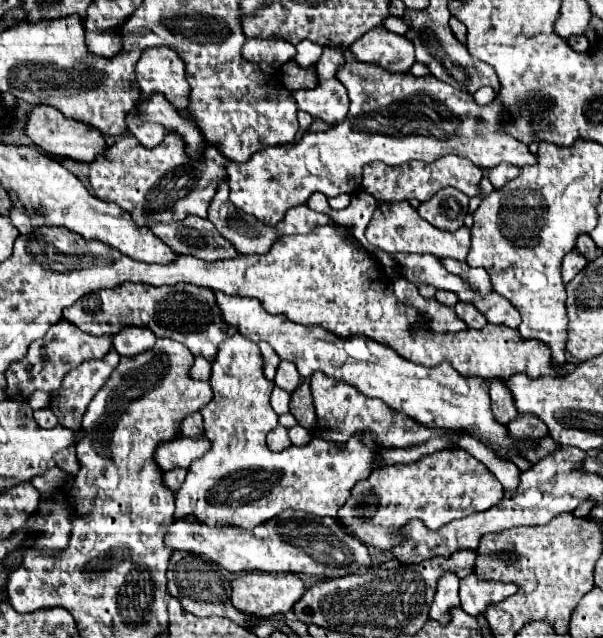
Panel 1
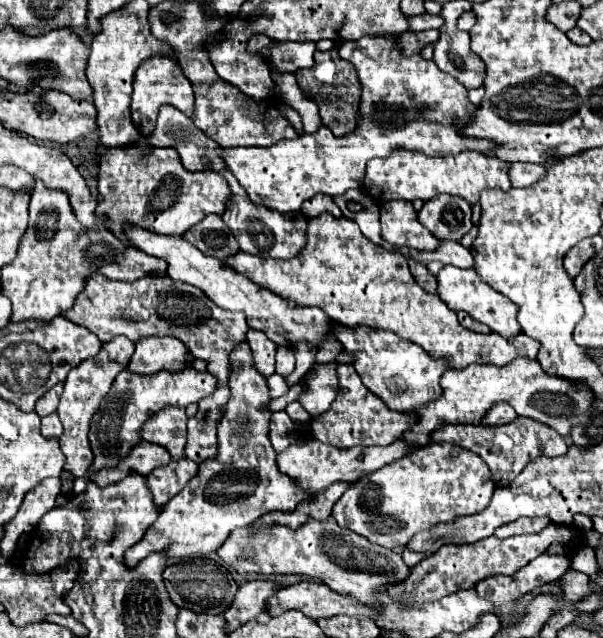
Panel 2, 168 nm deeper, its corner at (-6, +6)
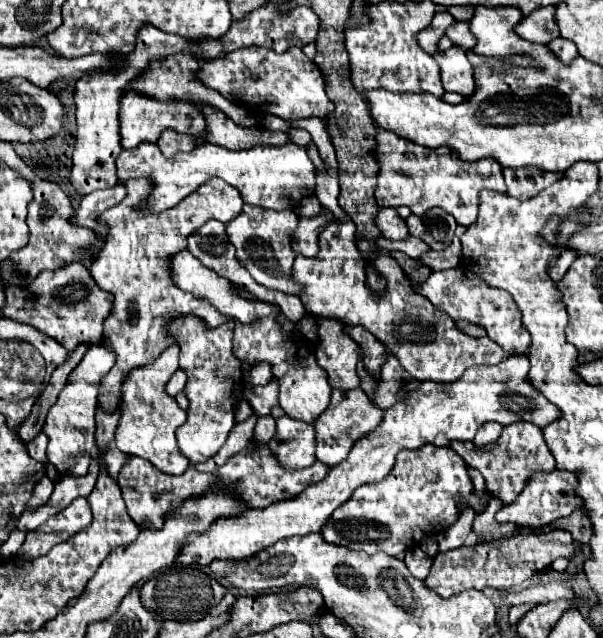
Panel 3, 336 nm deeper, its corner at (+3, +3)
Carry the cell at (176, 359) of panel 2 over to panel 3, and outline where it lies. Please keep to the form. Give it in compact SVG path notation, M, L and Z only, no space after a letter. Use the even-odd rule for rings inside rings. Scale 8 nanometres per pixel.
M173 346L165 350L149 366L129 372L129 378L125 378L125 386L123 386L121 418L115 432L115 446L121 452L145 458L163 474L173 474L173 476L179 476L189 468L189 460L183 456L175 440L175 430L185 422L187 412L181 410L177 402L165 392L167 380L179 368L177 356L179 356L179 348Z

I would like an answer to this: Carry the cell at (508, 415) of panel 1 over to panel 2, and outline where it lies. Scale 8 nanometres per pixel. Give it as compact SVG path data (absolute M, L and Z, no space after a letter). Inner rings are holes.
M498 401L498 403L494 403L492 407L490 407L490 411L484 415L484 425L506 425L506 423L510 423L510 421L514 421L518 415L516 415L516 411L508 405L508 403L502 403L502 401Z

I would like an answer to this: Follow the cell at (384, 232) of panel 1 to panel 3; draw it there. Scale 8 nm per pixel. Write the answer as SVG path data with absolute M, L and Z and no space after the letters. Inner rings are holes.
M381 208L375 222L377 222L377 226L379 226L379 230L383 232L385 238L399 240L399 238L405 238L409 234L405 220L397 216L395 208Z

